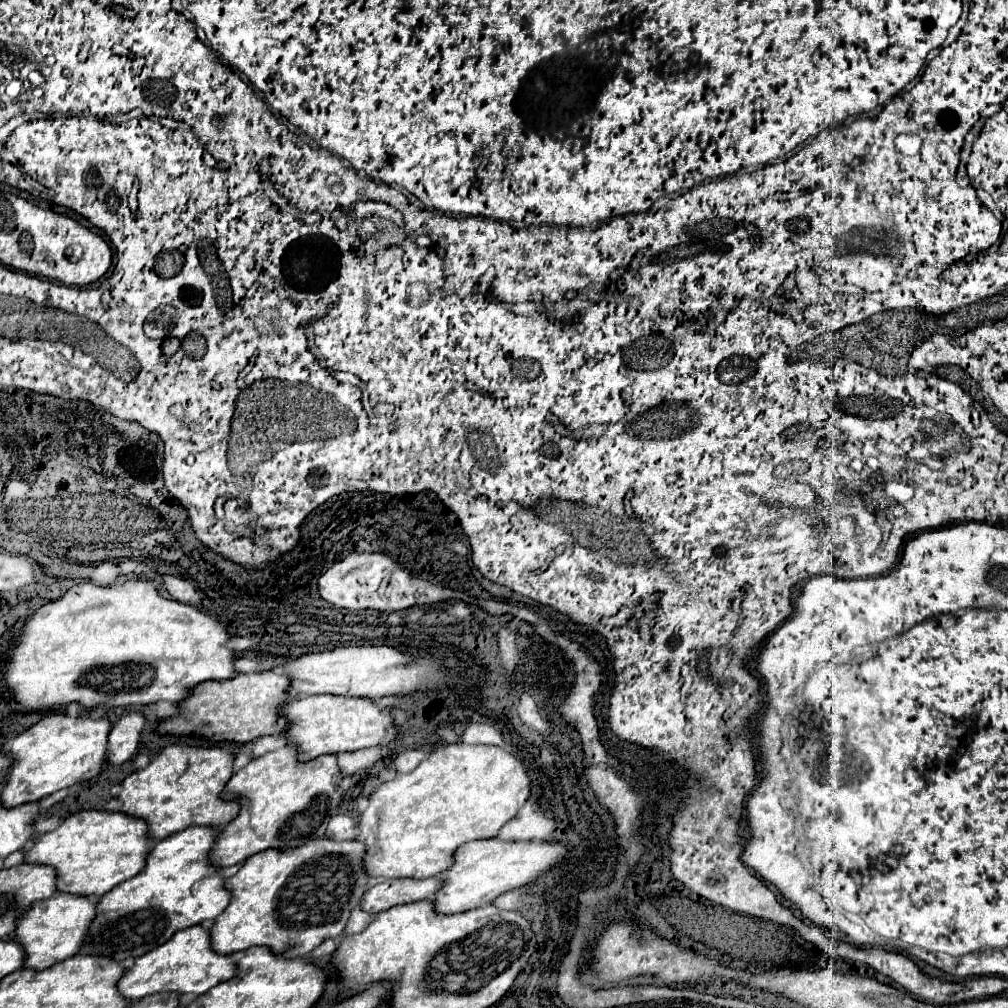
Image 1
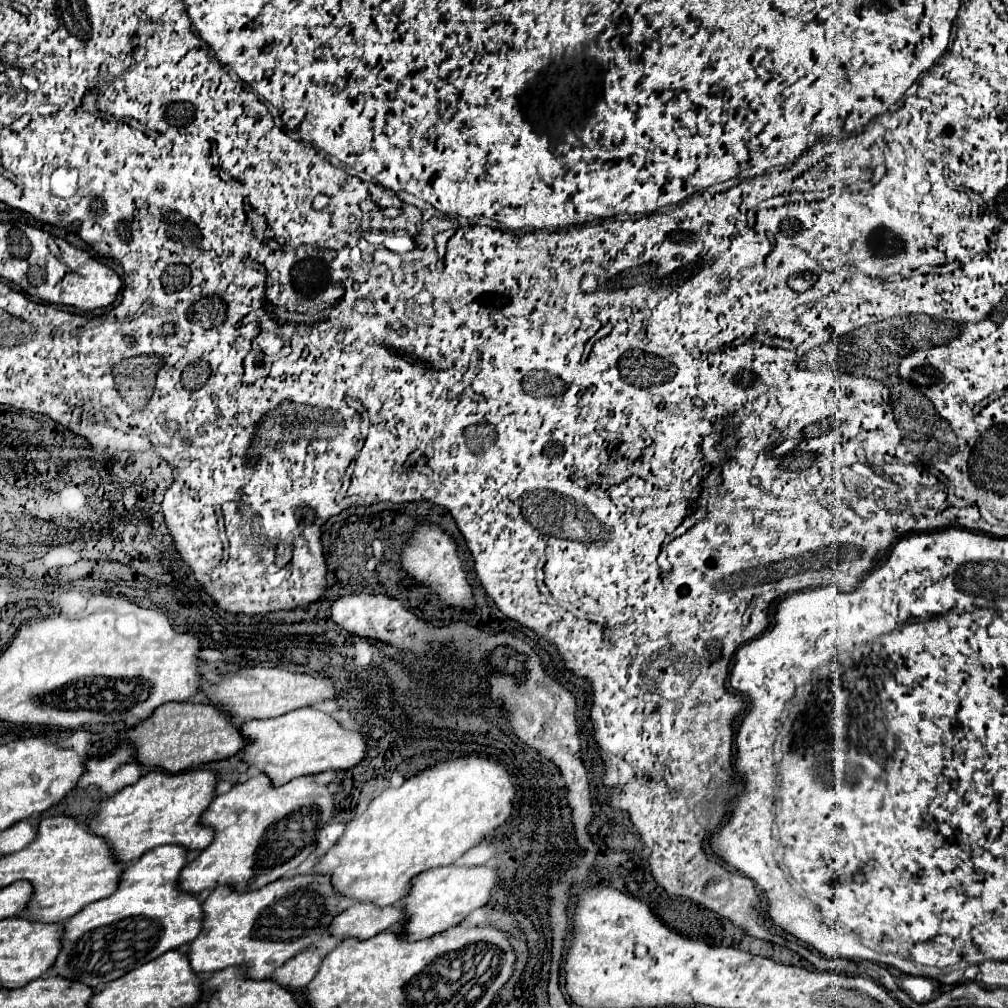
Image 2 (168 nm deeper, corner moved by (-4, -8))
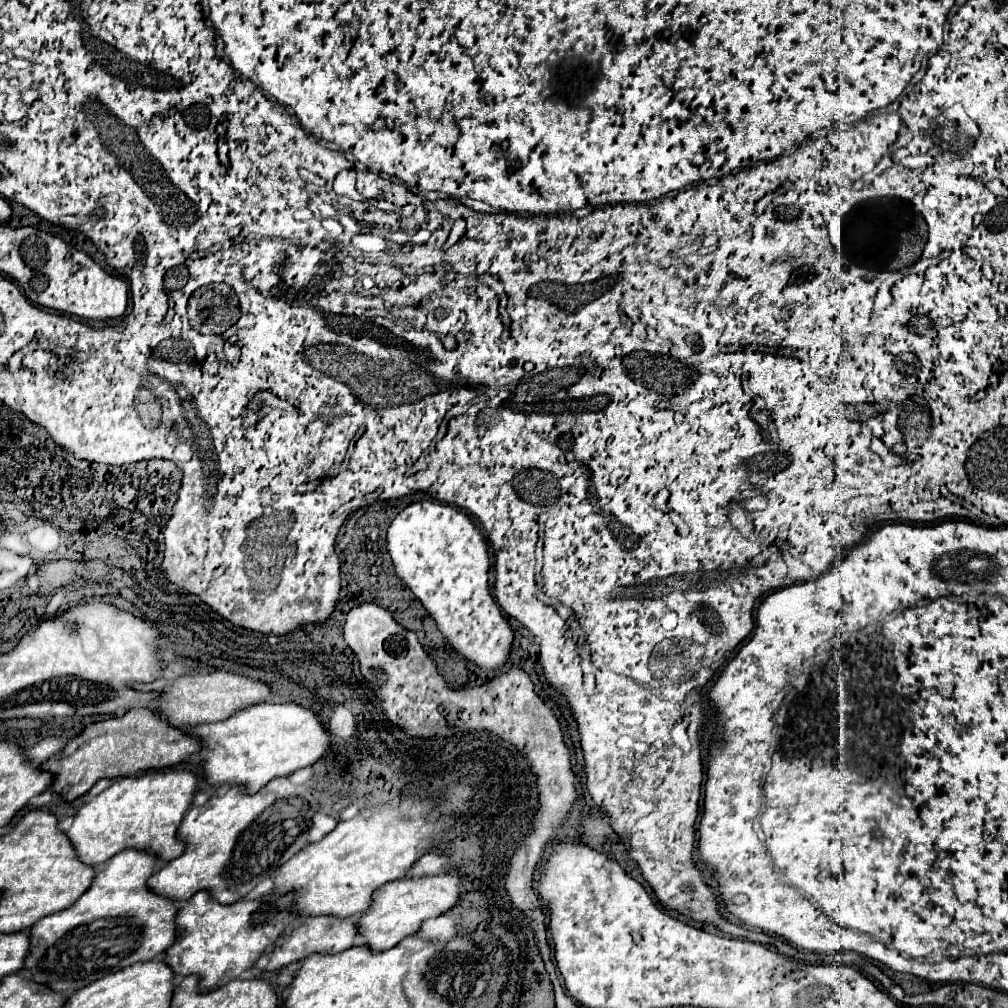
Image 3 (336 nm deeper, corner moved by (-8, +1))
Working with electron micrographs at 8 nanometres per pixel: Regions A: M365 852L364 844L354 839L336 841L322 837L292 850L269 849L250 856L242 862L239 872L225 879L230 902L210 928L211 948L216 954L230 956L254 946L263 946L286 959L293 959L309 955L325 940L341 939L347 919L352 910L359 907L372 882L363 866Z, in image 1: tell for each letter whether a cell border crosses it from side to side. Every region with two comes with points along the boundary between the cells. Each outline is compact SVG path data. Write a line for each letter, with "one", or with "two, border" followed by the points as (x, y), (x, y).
A: one

